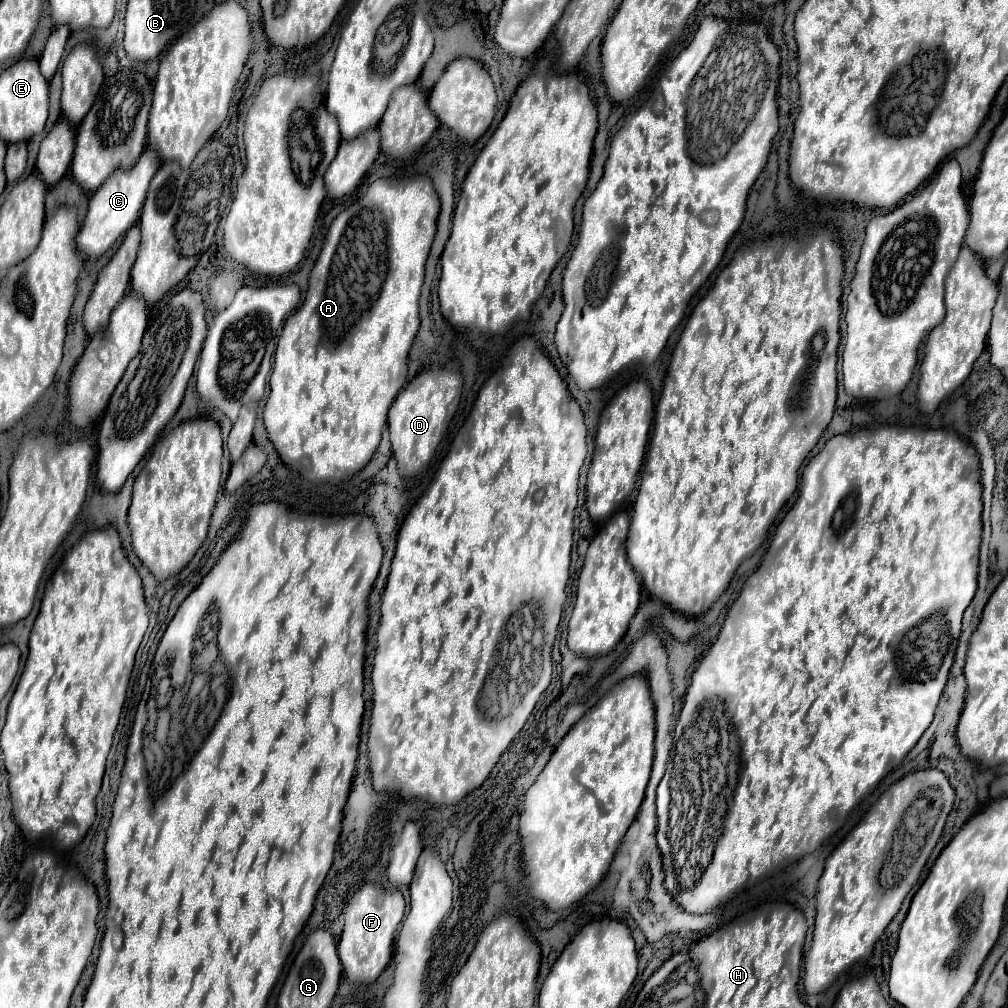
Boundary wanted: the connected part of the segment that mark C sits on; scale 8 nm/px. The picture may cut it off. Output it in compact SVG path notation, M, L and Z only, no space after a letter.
M147 147L145 153L135 163L135 167L131 167L127 171L115 171L105 181L105 185L101 185L101 189L97 189L97 193L89 201L89 209L87 209L85 221L81 225L81 231L77 233L77 251L83 257L99 259L131 225L137 223L147 189L149 189L149 181L153 179L159 165L161 165L161 161L159 161L157 153Z

